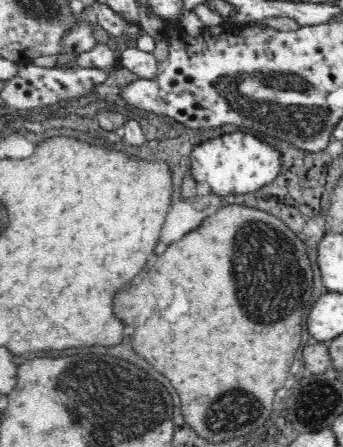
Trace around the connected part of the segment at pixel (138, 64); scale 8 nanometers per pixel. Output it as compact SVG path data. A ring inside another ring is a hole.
M123 46L118 52L118 63L137 74L140 79L156 78L165 68L164 63L158 63L152 51L140 50L138 47Z

